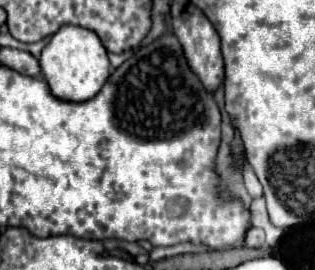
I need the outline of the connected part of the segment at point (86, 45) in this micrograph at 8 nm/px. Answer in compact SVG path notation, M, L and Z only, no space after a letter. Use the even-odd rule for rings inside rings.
M62 26L50 38L40 54L40 68L50 92L66 102L86 102L94 98L110 76L110 62L100 38L94 32L78 26Z

